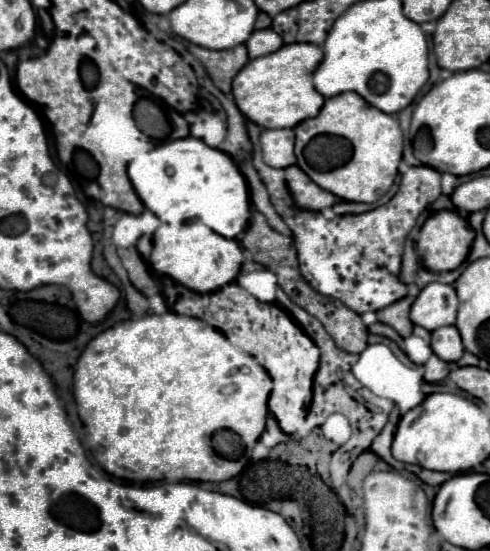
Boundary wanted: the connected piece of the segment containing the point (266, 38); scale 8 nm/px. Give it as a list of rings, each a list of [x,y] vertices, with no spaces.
[[[271,28],[265,30],[255,30],[249,40],[245,42],[247,50],[249,50],[249,58],[259,58],[265,54],[271,54],[273,50],[279,50],[283,46],[283,38],[273,32]]]

